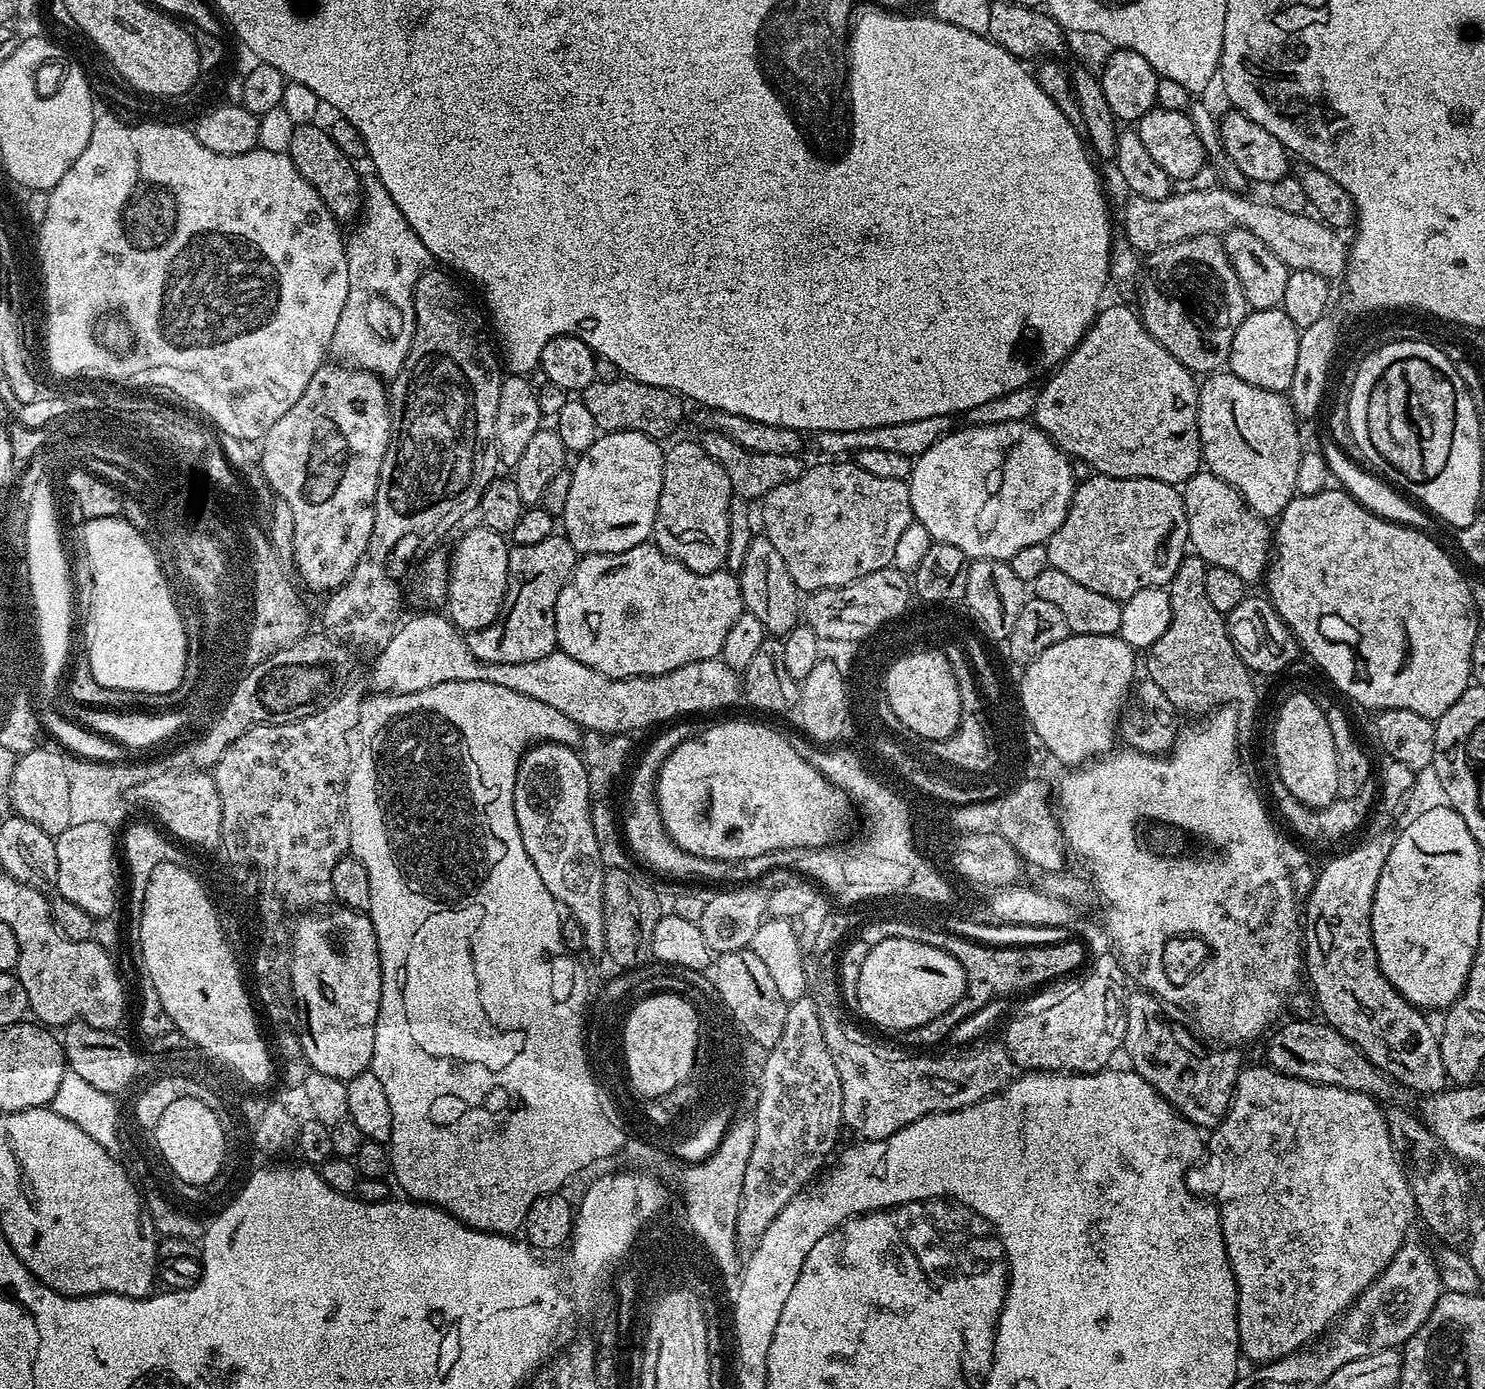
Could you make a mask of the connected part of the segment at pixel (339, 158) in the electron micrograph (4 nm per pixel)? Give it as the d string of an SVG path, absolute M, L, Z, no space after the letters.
M319 123L298 124L294 135L290 138L288 157L294 162L298 174L314 186L324 203L328 205L330 214L337 222L355 221L362 212L362 176L356 173L357 165L334 142L331 131L327 127L319 128Z

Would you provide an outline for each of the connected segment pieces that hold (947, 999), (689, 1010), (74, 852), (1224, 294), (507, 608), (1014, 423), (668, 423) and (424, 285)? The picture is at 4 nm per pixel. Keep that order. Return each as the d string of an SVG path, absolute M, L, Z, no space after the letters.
M886 938L869 947L858 974L854 1004L870 1023L905 1030L946 1013L964 996L966 986L963 967L946 950L910 938Z
M648 994L637 1003L635 1016L626 1016L622 1046L628 1050L630 1075L643 1090L656 1093L684 1081L692 1065L692 1044L696 1044L696 1022L700 1018L689 1000L667 1000L663 994Z
M87 822L77 825L71 824L62 834L58 834L54 839L58 854L58 876L55 891L66 902L74 902L74 906L79 906L86 910L93 918L111 917L116 911L116 856L118 860L118 836L112 833L113 829L102 822Z
M1207 232L1201 236L1192 236L1177 244L1168 244L1156 252L1147 253L1142 264L1142 275L1138 285L1144 291L1140 300L1138 315L1144 321L1144 328L1165 348L1171 356L1184 363L1184 367L1193 374L1215 374L1227 365L1232 349L1232 339L1238 326L1244 321L1250 309L1242 294L1238 274L1226 258L1224 241L1219 235Z
M553 534L535 546L515 546L508 554L508 589L500 607L498 618L477 632L467 633L466 641L470 654L482 662L510 664L512 662L538 662L546 654L557 651L556 642L556 603L558 594L566 586L576 568L578 553L576 547L563 534Z
M1011 420L1008 423L999 423L998 426L969 425L964 429L955 429L941 436L931 448L915 459L912 473L907 481L910 490L912 515L917 523L929 530L933 541L946 545L956 546L967 554L970 560L1003 560L1009 561L1025 546L1047 543L1049 537L1058 530L1058 526L1065 520L1069 512L1069 504L1075 492L1076 477L1072 472L1071 459L1040 428L1029 421Z
M621 378L614 382L595 380L584 388L582 399L601 433L637 432L653 438L670 435L679 426L686 407L685 401L677 392L650 386L646 382L631 378Z
M423 272L412 292L416 330L408 359L390 384L391 436L378 469L374 526L366 553L368 561L355 568L347 584L329 591L326 596L323 635L343 641L345 645L365 644L371 650L379 650L387 644L393 629L384 627L400 608L400 592L392 587L407 574L408 556L423 557L431 553L439 545L436 543L463 516L471 512L473 515L479 509L480 496L488 483L498 476L496 415L502 368L498 356L492 353L492 344L484 329L485 313L480 313L468 301L467 294L451 280L453 277L444 272Z

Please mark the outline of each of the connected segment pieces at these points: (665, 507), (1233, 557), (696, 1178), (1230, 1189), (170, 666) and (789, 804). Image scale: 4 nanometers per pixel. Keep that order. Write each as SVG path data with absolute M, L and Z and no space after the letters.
M684 440L681 444L670 447L664 453L664 473L662 474L662 494L658 502L658 510L655 511L655 526L653 528L652 540L657 548L660 548L665 556L679 561L680 564L686 566L694 573L712 573L719 571L728 559L729 550L729 506L733 500L732 487L730 486L730 478L726 478L726 470L722 470L722 466L718 462L714 462L714 458L710 458L710 454L706 454L703 443L692 440Z
M1201 470L1195 472L1182 485L1184 512L1188 515L1188 543L1195 555L1201 556L1209 566L1222 566L1222 570L1231 570L1238 574L1244 583L1255 585L1256 579L1263 577L1270 567L1270 557L1274 552L1274 532L1269 521L1256 515L1244 502L1244 497L1213 472Z
M744 1100L742 1106L733 1106L734 1119L729 1126L730 1136L725 1138L722 1150L716 1154L712 1162L702 1168L694 1168L684 1172L682 1178L688 1201L690 1202L690 1217L696 1230L704 1236L709 1249L716 1255L712 1258L726 1280L737 1279L742 1269L742 1260L739 1260L739 1245L736 1242L738 1206L741 1205L742 1181L746 1174L746 1162L753 1150L756 1118L752 1115L755 1106L752 1100Z
M1267 1066L1241 1067L1240 1073L1236 1075L1236 1088L1232 1091L1228 1112L1211 1129L1206 1140L1206 1158L1188 1169L1186 1183L1194 1196L1211 1198L1220 1213L1226 1254L1236 1279L1236 1335L1240 1351L1247 1359L1249 1356L1256 1360L1252 1362L1260 1366L1301 1351L1329 1331L1334 1321L1343 1316L1356 1303L1356 1299L1388 1269L1394 1254L1398 1254L1400 1247L1406 1243L1407 1236L1404 1235L1412 1224L1412 1216L1414 1220L1417 1215L1408 1180L1392 1150L1383 1107L1373 1097L1338 1086L1311 1084L1305 1080L1290 1078Z
M120 515L114 517L98 517L85 523L82 528L84 530L84 548L88 551L88 568L92 571L92 584L96 587L96 597L92 600L92 625L88 628L88 649L86 649L86 655L90 668L94 672L94 678L102 686L110 687L114 690L136 691L139 693L149 692L150 694L162 695L168 691L175 690L186 678L186 669L190 664L188 657L190 636L184 633L184 620L180 617L180 611L182 611L181 605L174 595L172 585L164 575L163 567L160 565L159 558L157 558L151 542L144 534L138 530L134 530L129 522L124 524L122 520L123 517Z
M728 720L725 724L716 724L713 728L697 731L689 740L684 740L666 758L666 762L660 767L660 773L656 779L656 801L662 822L666 830L672 835L672 840L682 850L686 850L695 856L705 856L708 860L726 860L739 862L746 858L754 858L758 854L768 854L770 851L780 851L790 847L823 848L833 843L832 834L838 818L838 814L844 808L846 796L837 791L826 777L818 772L809 762L800 758L790 746L787 735L784 732L775 732L764 724L755 724L752 720Z

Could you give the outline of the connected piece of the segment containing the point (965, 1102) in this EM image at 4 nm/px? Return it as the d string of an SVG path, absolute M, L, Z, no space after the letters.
M824 1016L822 1038L826 1038L826 1050L830 1050L834 1058L834 1070L838 1070L838 1078L842 1082L844 1124L852 1127L860 1135L857 1137L861 1141L885 1140L924 1116L932 1116L936 1112L953 1112L982 1102L1008 1087L1018 1072L1007 1046L999 1039L984 1038L970 1043L966 1050L961 1051L964 1052L961 1056L900 1056L897 1060L891 1060L888 1056L879 1056L874 1045L867 1044L855 1035L844 1040L845 1032L840 1030L840 1024L836 1024L832 1016Z

